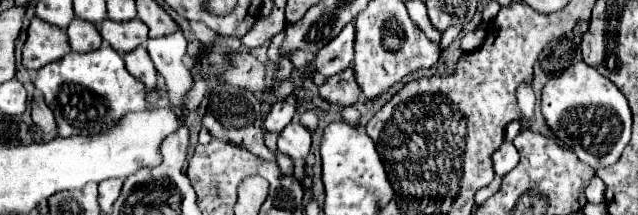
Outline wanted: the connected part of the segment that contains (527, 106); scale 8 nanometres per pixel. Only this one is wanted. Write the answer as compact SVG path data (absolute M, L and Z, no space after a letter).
M530 84L520 86L520 90L518 90L518 106L522 110L522 122L528 122L534 116L534 102L536 102L536 96L532 92L532 86Z

